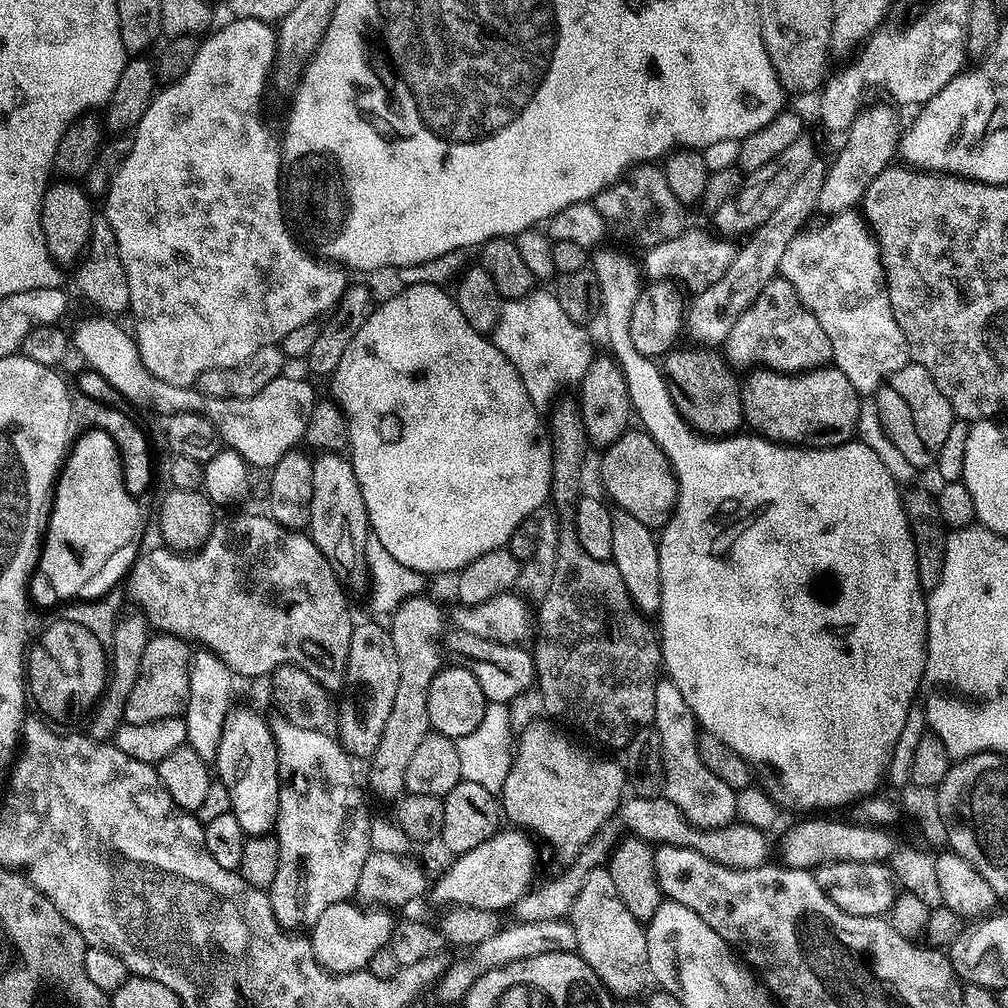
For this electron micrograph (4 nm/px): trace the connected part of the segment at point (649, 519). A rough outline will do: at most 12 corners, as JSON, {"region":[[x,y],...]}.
{"region":[[643,430],[603,449],[603,495],[663,529],[680,483]]}

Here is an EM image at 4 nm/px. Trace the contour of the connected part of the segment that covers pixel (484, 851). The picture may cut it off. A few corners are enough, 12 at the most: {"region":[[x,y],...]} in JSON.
{"region":[[527,831],[459,853],[434,884],[442,905],[499,913],[533,883]]}

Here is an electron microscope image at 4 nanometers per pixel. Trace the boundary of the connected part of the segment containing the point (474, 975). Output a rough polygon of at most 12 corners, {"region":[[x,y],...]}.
{"region":[[567,919],[512,922],[453,959],[435,981],[444,1004],[463,1001],[498,966],[576,952]]}

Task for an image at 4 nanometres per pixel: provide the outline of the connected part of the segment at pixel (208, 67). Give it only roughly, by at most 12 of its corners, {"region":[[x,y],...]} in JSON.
{"region":[[241,16],[153,95],[102,214],[170,386],[319,321]]}

